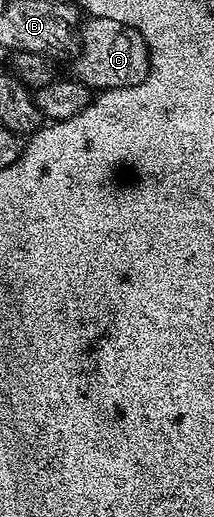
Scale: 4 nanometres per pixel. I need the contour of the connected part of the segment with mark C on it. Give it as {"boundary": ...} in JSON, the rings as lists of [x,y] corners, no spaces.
{"boundary":[[[91,17],[82,22],[79,47],[74,54],[74,80],[85,83],[92,91],[120,89],[126,85],[140,85],[151,66],[145,39],[136,29],[117,23],[117,19]]]}

